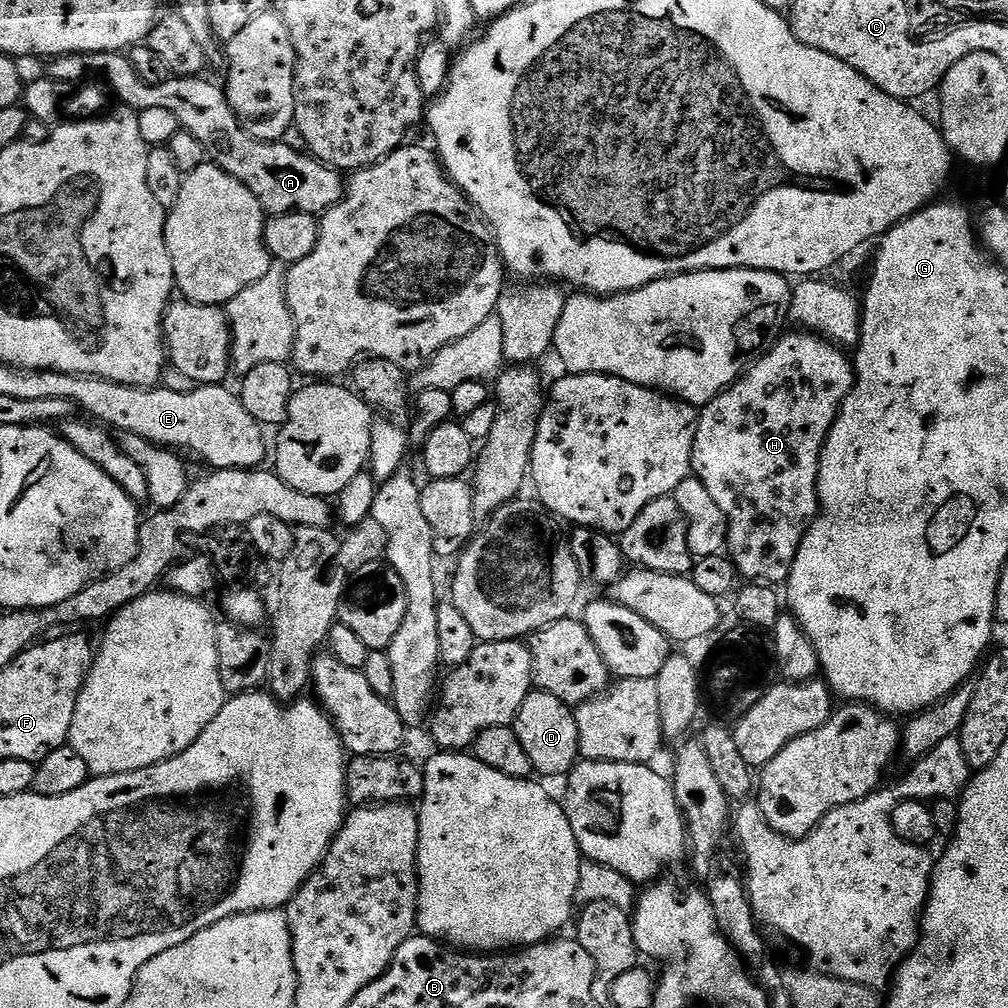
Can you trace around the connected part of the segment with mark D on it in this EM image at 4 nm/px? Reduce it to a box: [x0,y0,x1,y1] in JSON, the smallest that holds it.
[514,690,581,778]

